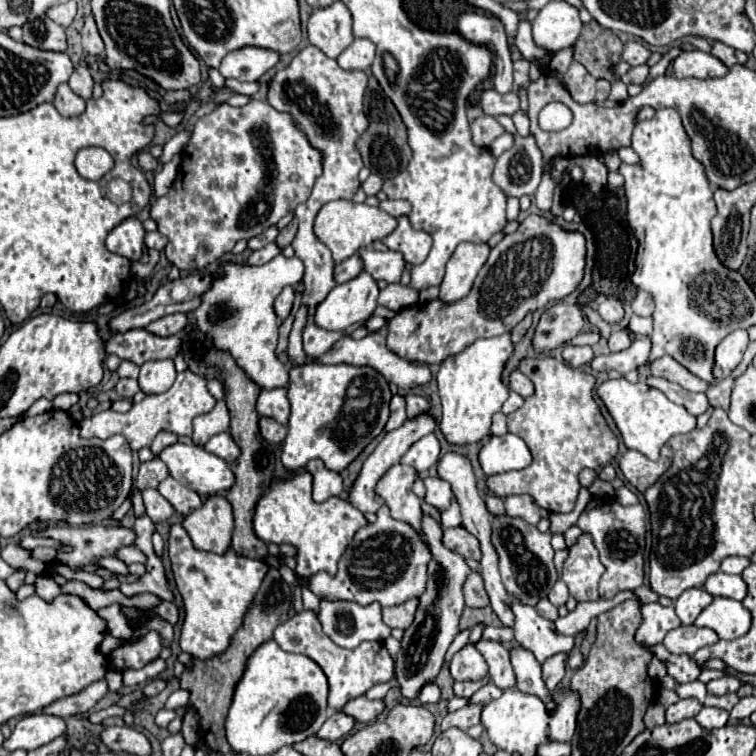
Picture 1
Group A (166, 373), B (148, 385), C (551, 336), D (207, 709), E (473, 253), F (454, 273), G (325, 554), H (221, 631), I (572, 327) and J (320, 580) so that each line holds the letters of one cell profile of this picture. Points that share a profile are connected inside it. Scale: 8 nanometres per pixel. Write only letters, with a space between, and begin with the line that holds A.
A B
C I
D
E F
G
H
J

